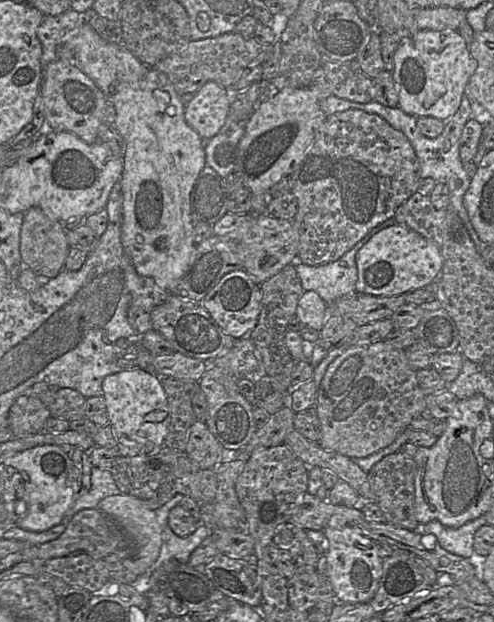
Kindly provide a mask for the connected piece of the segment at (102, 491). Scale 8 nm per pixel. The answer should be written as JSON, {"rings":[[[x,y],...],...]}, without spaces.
{"rings":[[[93,466],[91,469],[91,487],[89,491],[81,496],[76,497],[72,507],[66,514],[73,517],[83,509],[96,509],[98,504],[104,498],[121,493],[109,470]]]}

